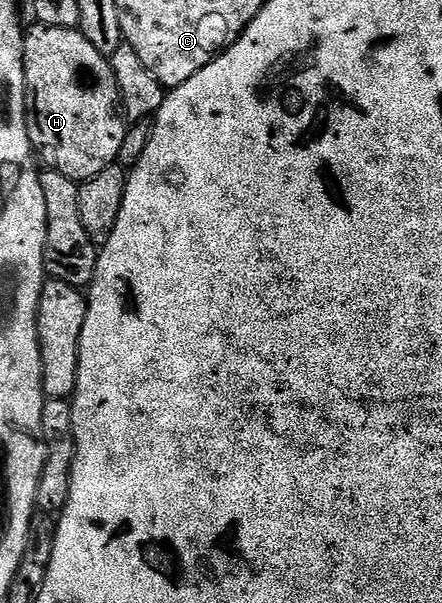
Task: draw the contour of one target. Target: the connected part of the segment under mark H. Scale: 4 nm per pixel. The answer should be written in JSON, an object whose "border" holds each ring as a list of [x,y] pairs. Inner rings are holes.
{"border":[[[33,24],[24,31],[25,51],[25,119],[29,129],[29,139],[34,151],[45,161],[44,165],[57,170],[75,183],[82,183],[91,176],[99,176],[103,168],[117,162],[123,147],[127,122],[119,105],[121,97],[115,84],[115,72],[109,58],[91,45],[91,40],[81,34],[80,29],[55,28]]]}

